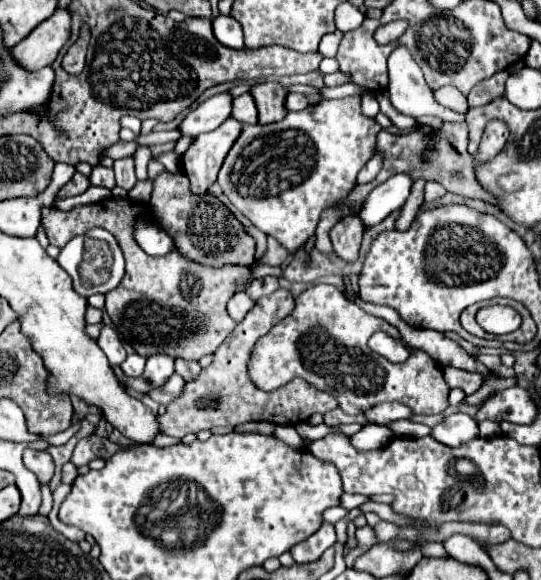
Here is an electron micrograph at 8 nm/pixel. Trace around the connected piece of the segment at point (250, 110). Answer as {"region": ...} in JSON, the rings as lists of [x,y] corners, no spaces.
{"region":[[[250,93],[234,99],[234,115],[232,117],[240,123],[250,123],[250,125],[258,123],[258,109],[256,109],[254,97]]]}

